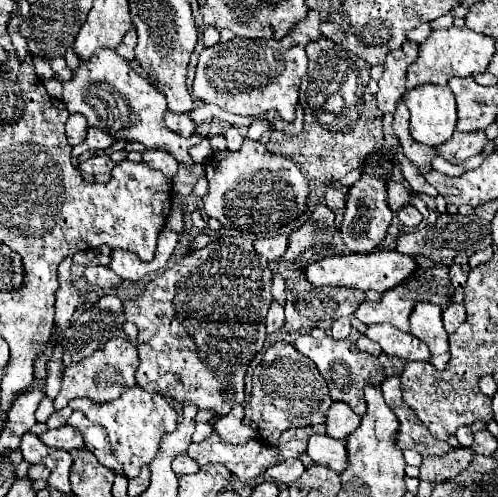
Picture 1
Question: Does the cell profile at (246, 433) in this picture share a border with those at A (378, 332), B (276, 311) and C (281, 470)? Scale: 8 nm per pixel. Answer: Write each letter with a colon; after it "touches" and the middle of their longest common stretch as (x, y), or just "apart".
A: apart
B: apart
C: apart

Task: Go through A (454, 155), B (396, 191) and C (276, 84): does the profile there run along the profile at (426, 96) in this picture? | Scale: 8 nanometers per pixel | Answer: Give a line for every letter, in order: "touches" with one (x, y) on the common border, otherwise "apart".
A: touches (446, 140)
B: apart
C: apart

